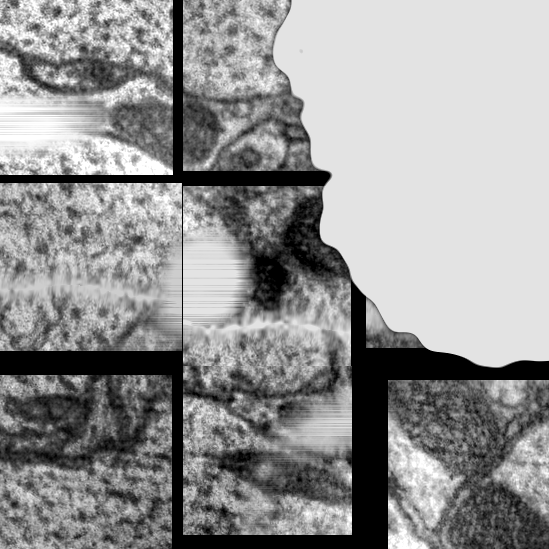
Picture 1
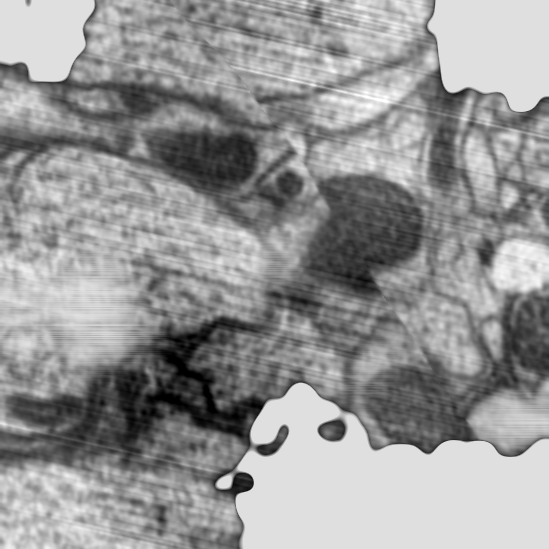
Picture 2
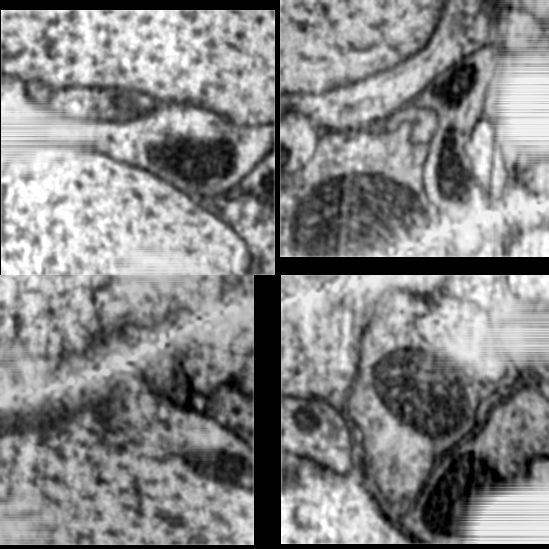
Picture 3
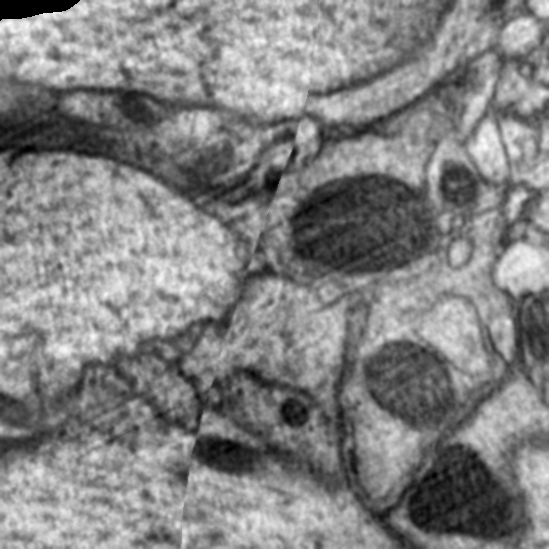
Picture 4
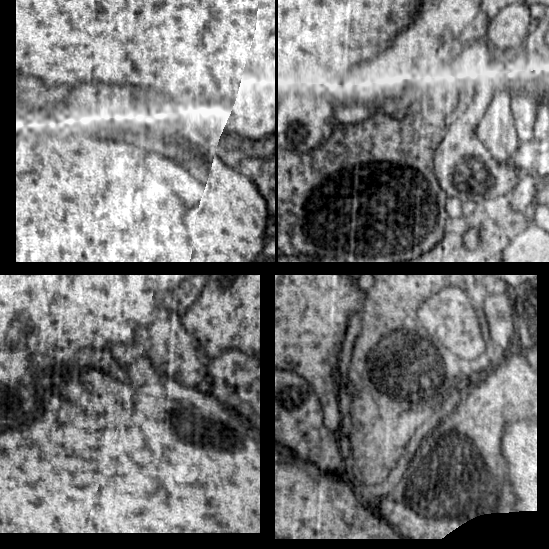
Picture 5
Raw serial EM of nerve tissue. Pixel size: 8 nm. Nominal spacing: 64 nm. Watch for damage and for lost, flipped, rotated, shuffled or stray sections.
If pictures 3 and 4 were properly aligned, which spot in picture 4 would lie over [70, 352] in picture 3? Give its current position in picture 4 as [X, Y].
[94, 366]

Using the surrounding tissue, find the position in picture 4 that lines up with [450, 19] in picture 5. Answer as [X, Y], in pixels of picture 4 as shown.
[456, 33]

